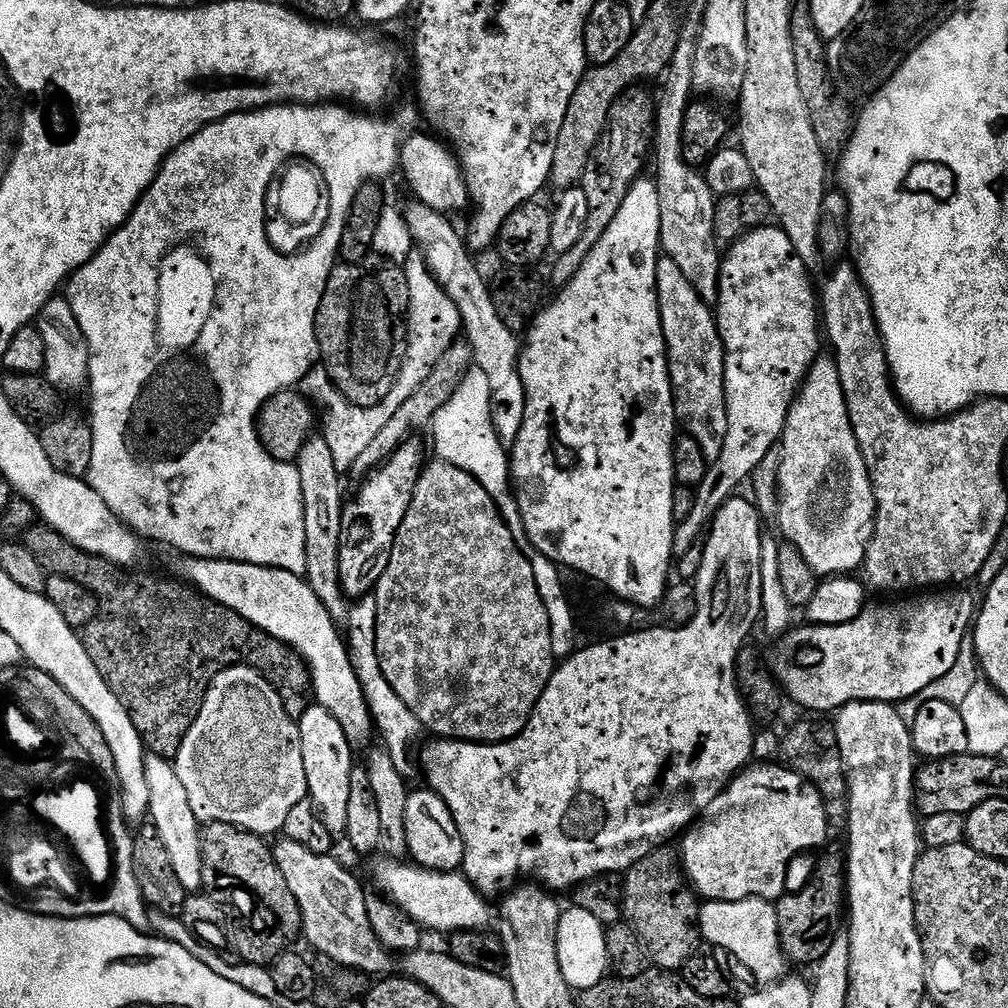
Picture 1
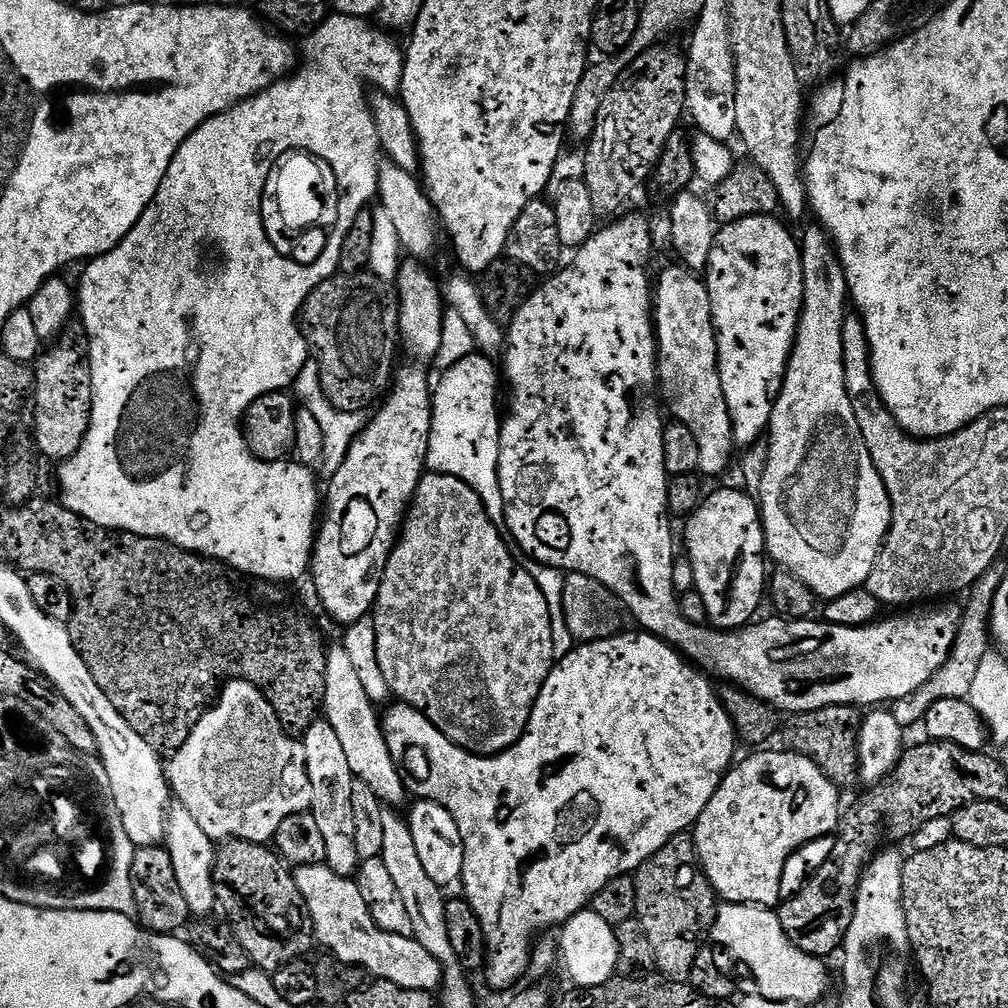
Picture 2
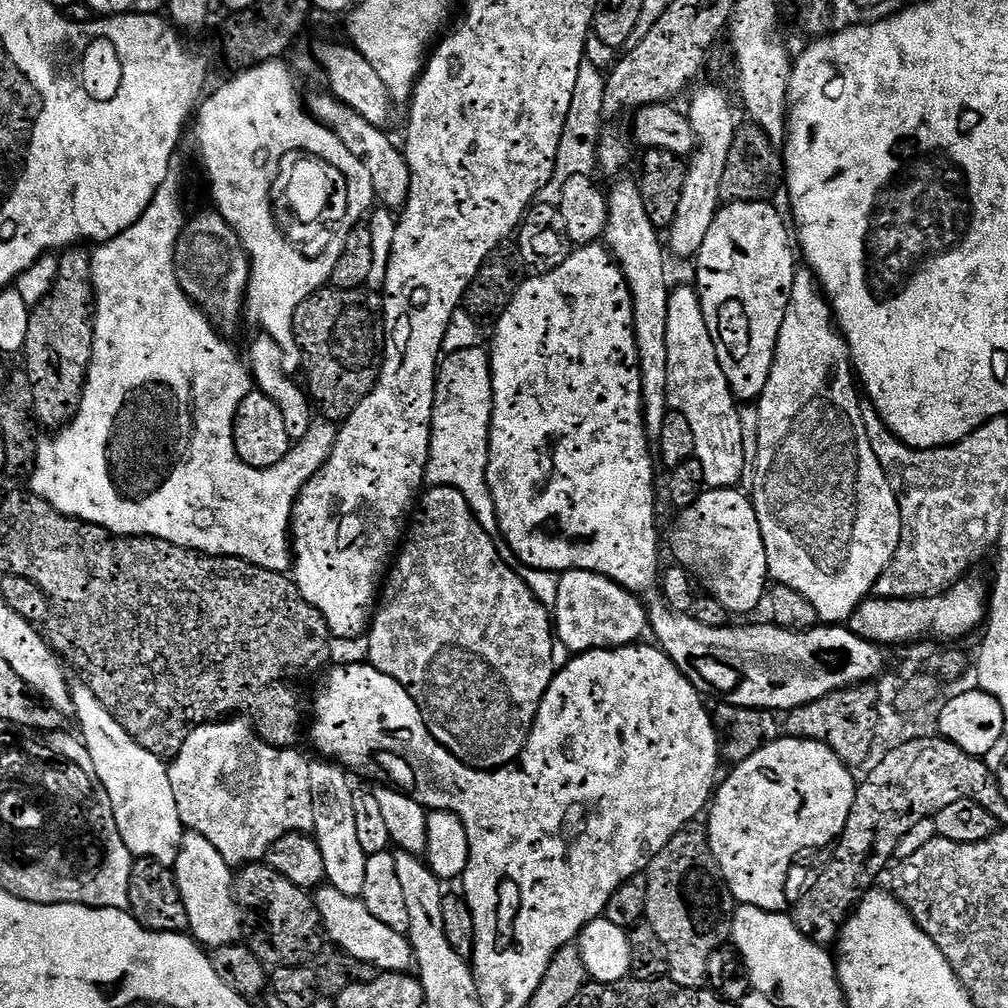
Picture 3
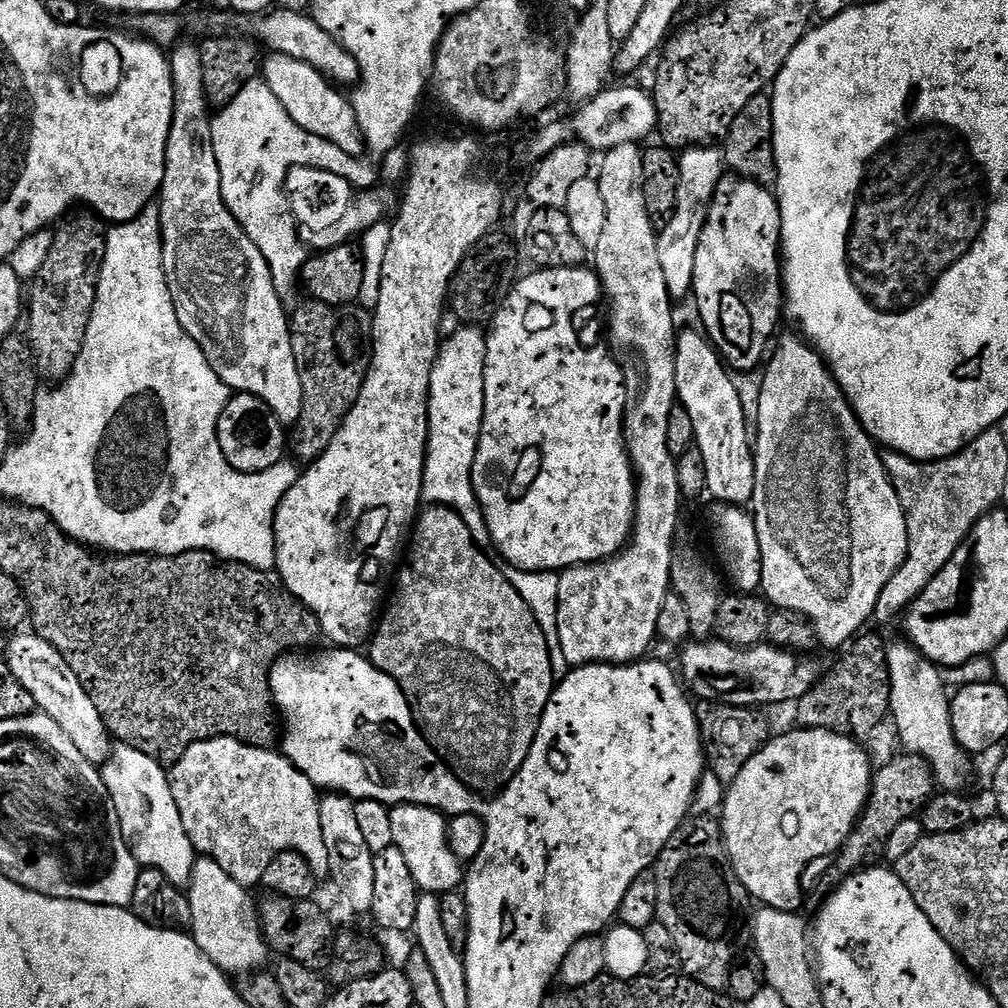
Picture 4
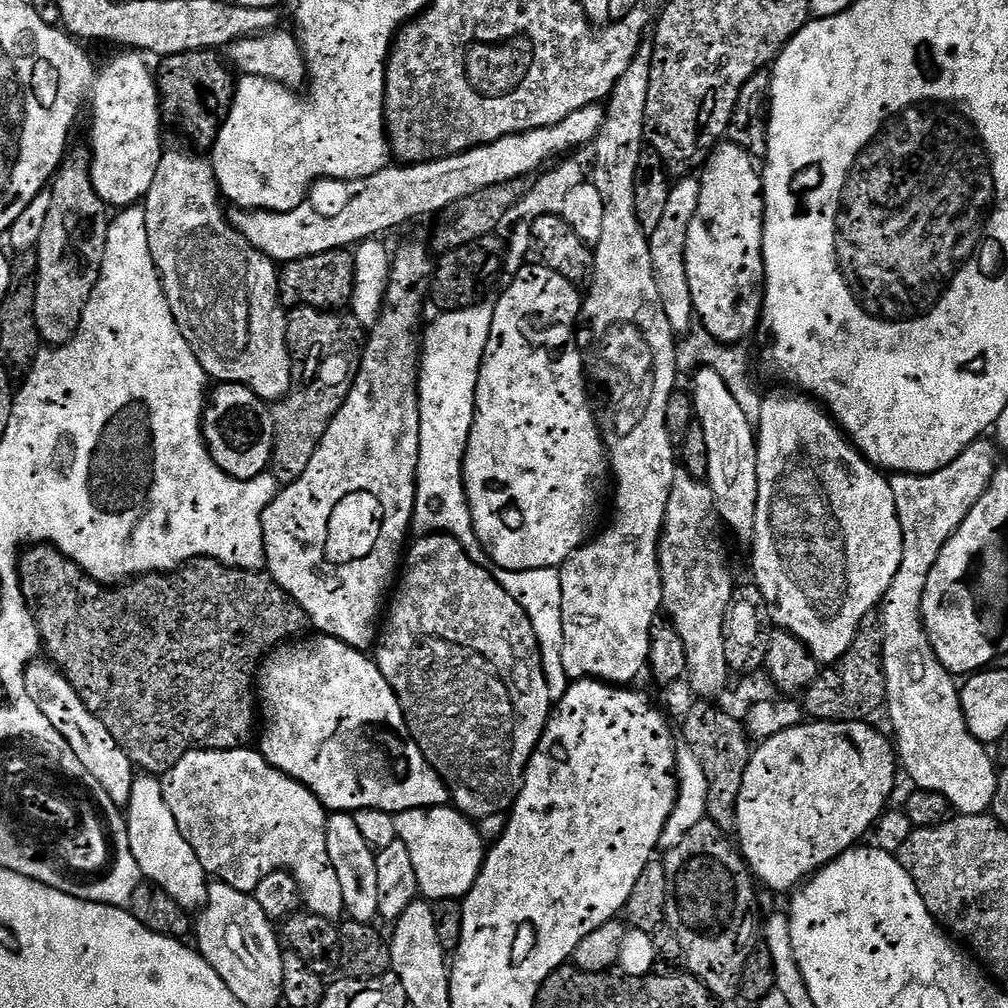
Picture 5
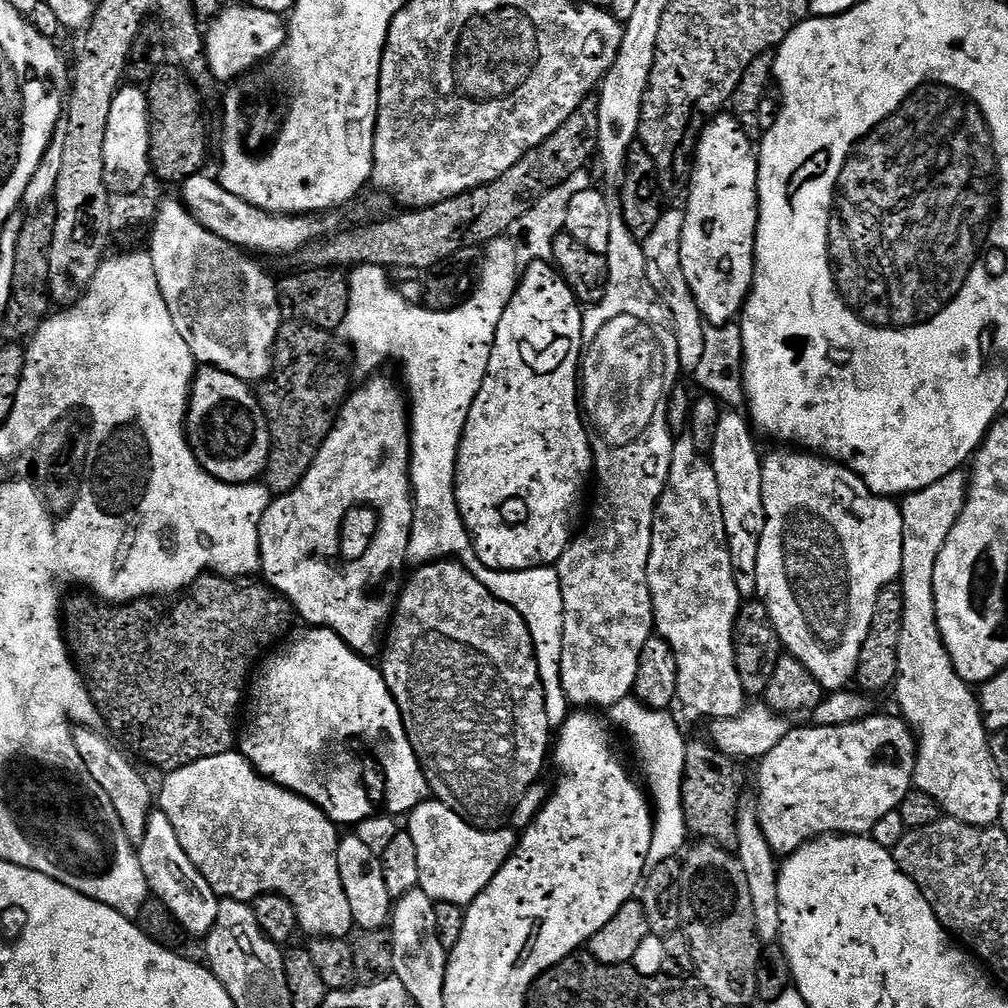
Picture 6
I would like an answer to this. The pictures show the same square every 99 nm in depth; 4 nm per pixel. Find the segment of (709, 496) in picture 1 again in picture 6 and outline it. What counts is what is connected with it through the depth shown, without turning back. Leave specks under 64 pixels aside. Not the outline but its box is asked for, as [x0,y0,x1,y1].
[682,114,760,324]

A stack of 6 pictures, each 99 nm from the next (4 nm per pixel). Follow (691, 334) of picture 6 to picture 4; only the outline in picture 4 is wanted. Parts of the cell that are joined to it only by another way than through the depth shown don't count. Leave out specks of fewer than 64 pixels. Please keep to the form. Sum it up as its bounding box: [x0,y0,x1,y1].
[658,146,726,301]

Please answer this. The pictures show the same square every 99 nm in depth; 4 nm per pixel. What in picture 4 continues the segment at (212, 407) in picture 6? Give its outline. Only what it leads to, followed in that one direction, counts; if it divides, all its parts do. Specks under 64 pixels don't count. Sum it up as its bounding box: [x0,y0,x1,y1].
[218,392,286,472]

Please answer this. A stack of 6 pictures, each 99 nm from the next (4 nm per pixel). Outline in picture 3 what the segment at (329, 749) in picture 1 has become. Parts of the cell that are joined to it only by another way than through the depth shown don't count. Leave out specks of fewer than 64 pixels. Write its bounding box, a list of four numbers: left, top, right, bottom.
[309,762,369,897]

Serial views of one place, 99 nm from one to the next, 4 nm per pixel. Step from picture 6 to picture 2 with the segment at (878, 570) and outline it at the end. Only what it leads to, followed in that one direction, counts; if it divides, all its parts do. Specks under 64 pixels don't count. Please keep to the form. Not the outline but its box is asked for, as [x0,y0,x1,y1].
[758,223,892,602]

